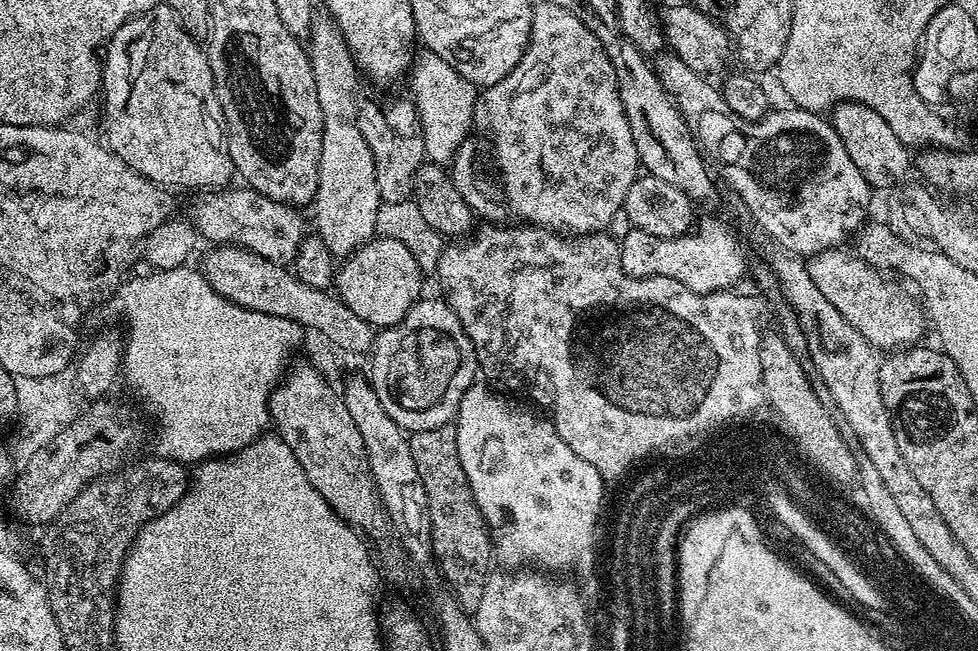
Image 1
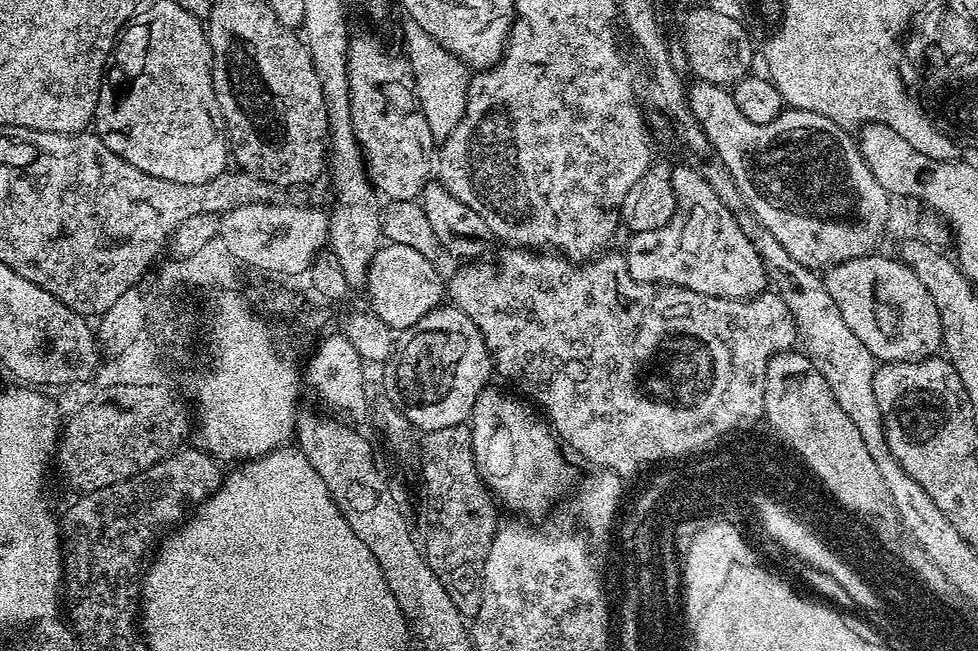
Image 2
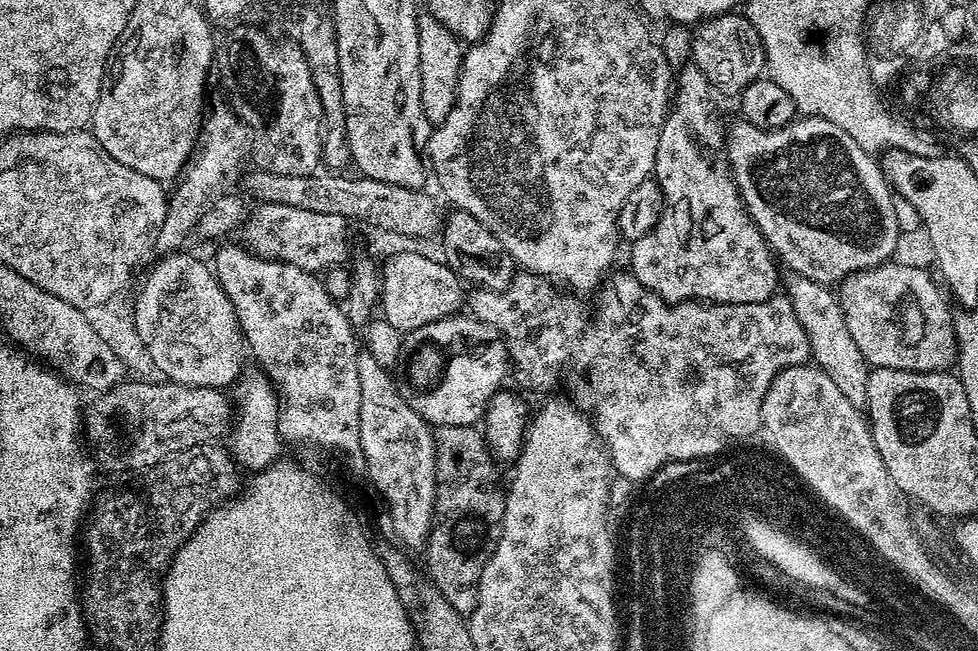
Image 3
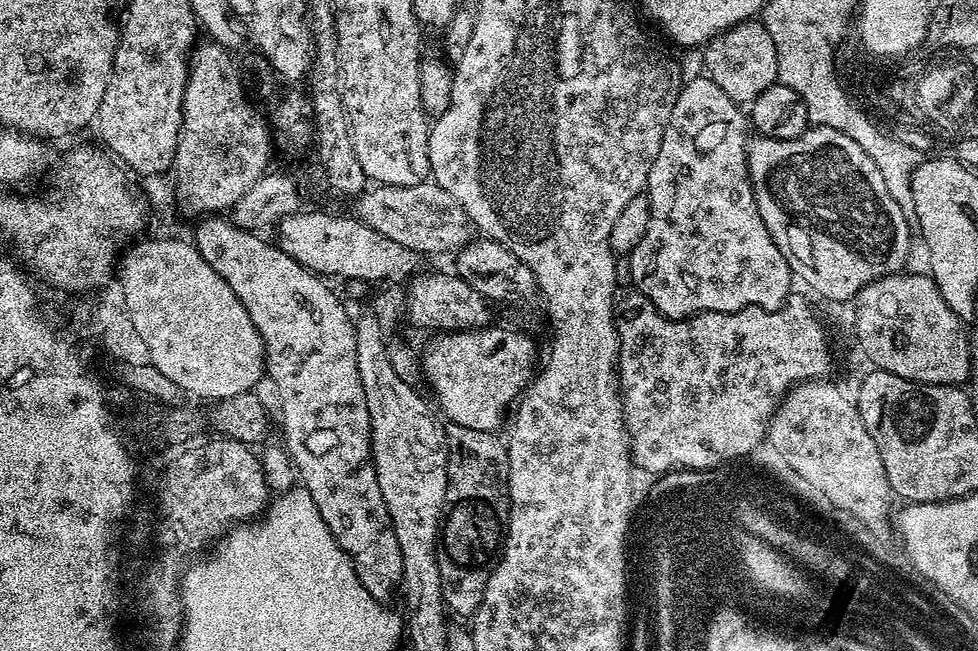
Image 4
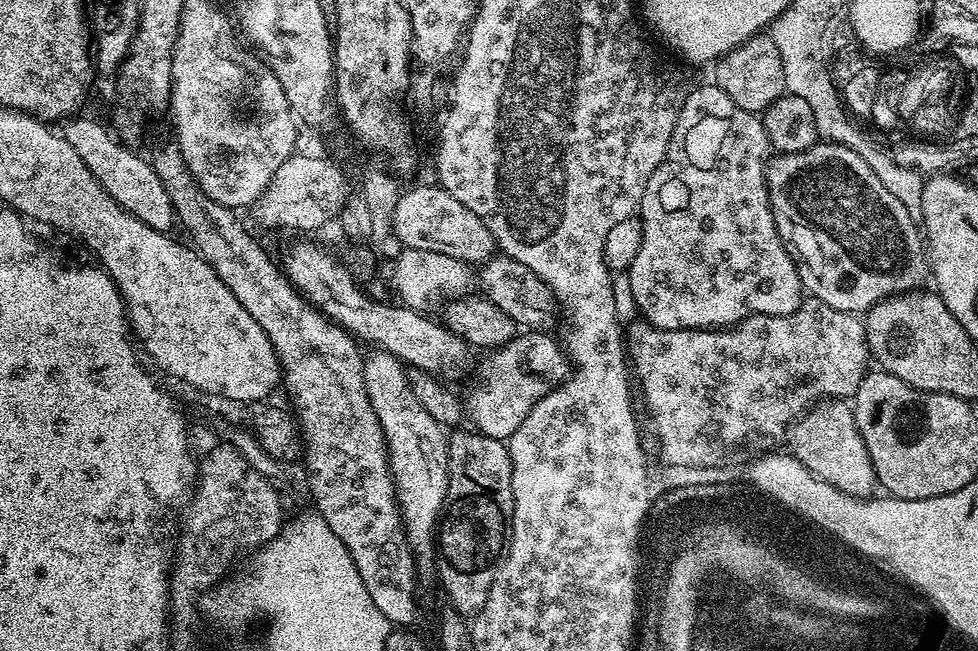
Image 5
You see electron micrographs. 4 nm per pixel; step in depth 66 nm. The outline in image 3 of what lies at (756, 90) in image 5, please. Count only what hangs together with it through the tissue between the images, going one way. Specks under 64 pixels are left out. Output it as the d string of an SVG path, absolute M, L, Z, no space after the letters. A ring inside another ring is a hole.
M740 12L724 13L701 21L693 29L691 61L702 70L715 91L739 95L750 82L761 77L766 66L764 47L757 30Z

